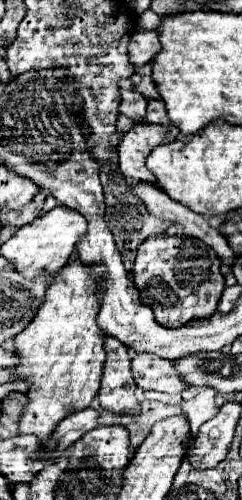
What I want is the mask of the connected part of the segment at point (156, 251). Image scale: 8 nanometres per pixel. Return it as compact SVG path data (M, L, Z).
M148 237L138 245L134 261L134 285L140 291L140 303L154 311L162 327L182 327L194 319L208 319L216 313L224 291L224 275L214 249L194 237Z

